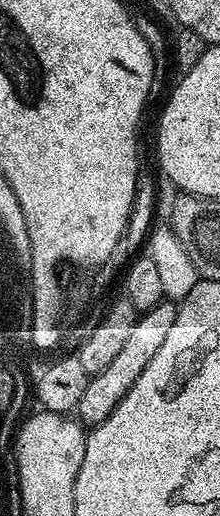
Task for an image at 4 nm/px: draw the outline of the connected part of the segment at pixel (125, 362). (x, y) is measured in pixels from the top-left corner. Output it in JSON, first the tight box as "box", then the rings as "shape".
{"box":[76,299,179,427],"shape":[[[164,299],[159,305],[145,310],[139,316],[132,331],[128,331],[128,340],[124,342],[122,350],[112,358],[112,363],[108,363],[108,367],[104,367],[104,371],[93,374],[88,387],[84,387],[84,395],[80,395],[80,403],[76,410],[77,420],[83,426],[96,427],[100,423],[104,423],[108,419],[108,415],[112,415],[112,411],[116,411],[120,399],[124,399],[124,395],[128,395],[132,383],[142,379],[144,367],[148,367],[148,363],[152,363],[156,351],[160,351],[161,345],[168,339],[171,328],[176,327],[176,319],[179,315],[179,306],[175,302]]]}

